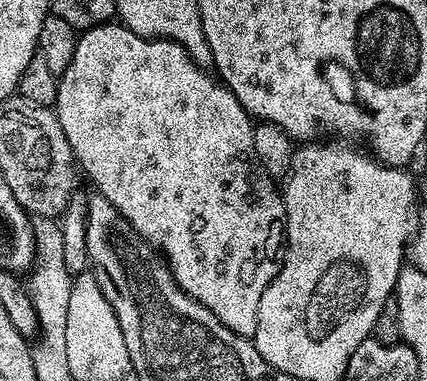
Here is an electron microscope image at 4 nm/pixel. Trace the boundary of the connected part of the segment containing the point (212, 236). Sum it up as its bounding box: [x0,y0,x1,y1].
[55,24,285,339]

